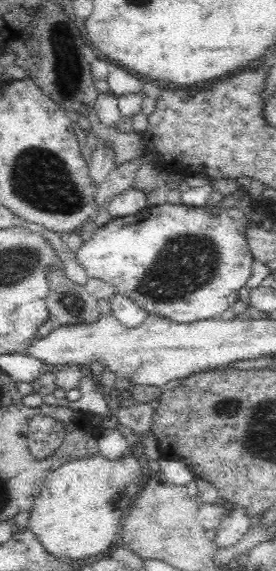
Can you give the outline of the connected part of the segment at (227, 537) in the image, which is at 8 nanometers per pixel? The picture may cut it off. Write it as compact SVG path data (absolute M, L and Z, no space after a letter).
M229 505L229 508L230 512L215 529L212 542L216 548L226 548L236 544L249 531L252 523L244 507Z

